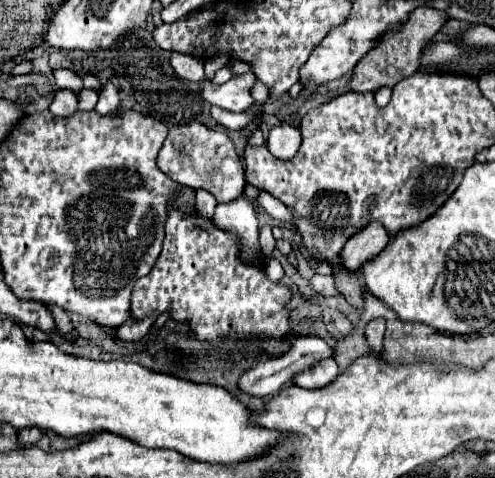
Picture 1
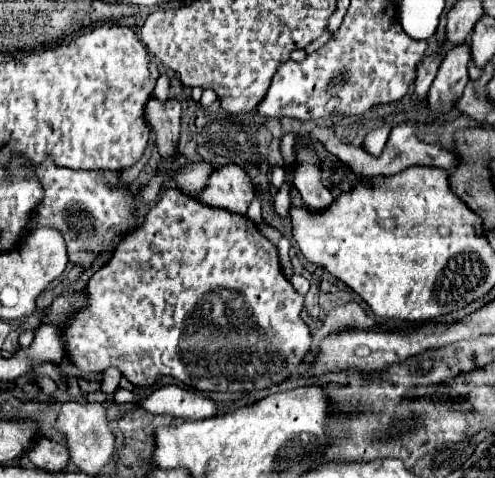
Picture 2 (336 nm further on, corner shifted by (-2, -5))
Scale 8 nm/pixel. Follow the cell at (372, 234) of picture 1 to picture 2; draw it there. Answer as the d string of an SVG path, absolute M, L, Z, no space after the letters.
M467 41L447 51L429 91L429 109L433 113L445 113L453 109L453 103L457 103L465 83L469 81L467 75L469 61L471 61L471 47Z

